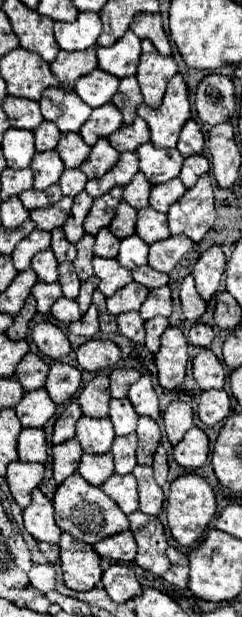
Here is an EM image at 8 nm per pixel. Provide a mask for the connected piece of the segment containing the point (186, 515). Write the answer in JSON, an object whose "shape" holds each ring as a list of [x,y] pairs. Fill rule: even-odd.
{"shape":[[[188,473],[188,475],[180,475],[178,479],[172,481],[170,493],[166,499],[166,515],[168,515],[170,533],[182,547],[190,547],[192,543],[196,543],[202,537],[202,533],[206,531],[214,513],[216,513],[216,497],[204,477]]]}

